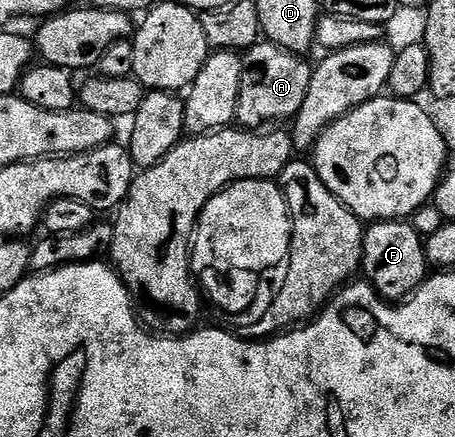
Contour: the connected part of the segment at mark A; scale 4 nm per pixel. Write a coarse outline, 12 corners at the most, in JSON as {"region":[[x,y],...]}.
{"region":[[266,39],[242,54],[235,121],[294,118],[312,66]]}

